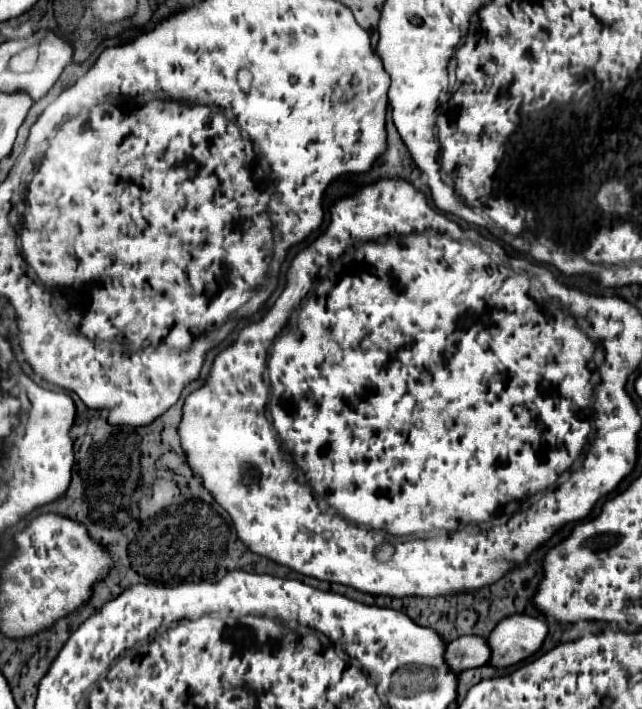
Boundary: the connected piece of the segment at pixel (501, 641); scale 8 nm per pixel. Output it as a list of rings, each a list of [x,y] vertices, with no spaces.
[[[514,614],[504,618],[488,636],[492,648],[490,662],[498,668],[512,666],[532,656],[544,642],[548,624],[528,614]]]

